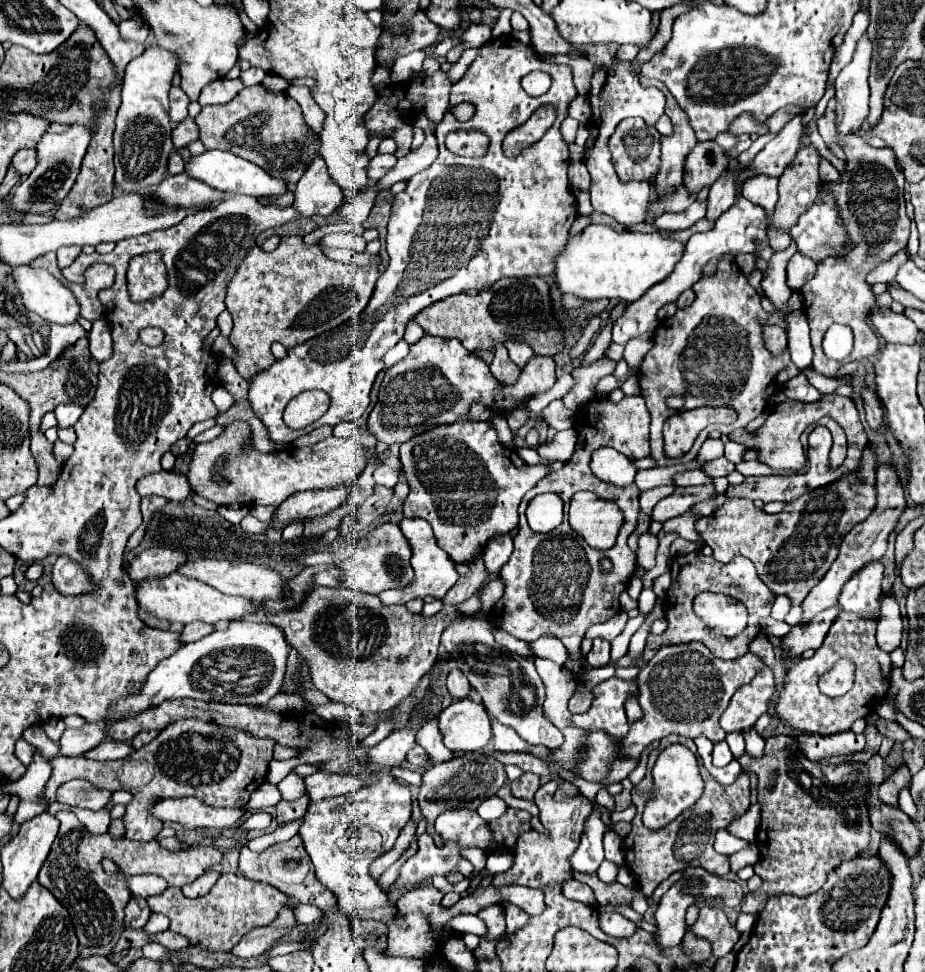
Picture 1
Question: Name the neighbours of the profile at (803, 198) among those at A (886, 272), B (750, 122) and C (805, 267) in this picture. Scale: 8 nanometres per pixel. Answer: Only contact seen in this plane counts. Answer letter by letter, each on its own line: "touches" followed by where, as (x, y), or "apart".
A: apart
B: apart
C: apart

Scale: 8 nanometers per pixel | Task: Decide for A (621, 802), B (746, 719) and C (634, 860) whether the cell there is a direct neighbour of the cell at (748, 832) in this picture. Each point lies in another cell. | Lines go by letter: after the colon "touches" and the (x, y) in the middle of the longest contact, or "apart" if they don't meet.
A: apart
B: apart
C: touches (739, 817)

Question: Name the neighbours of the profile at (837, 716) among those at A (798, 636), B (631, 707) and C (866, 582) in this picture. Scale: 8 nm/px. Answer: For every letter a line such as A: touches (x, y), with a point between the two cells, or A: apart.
A: touches (828, 630)
B: apart
C: touches (858, 614)

